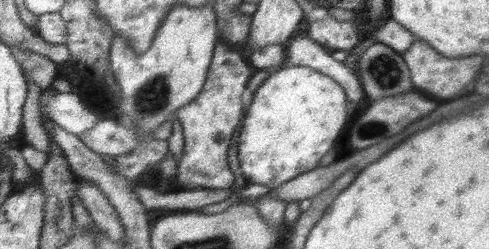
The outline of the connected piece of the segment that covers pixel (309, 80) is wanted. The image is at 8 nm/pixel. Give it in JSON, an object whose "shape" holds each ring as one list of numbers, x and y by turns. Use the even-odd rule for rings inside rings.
{"shape":[[291,66,272,73,256,89,244,119,239,123,238,161,247,183,266,184,272,189,317,168,320,159,332,150,330,141,336,141,344,129,347,108,344,88,329,75,324,75,321,69]]}

